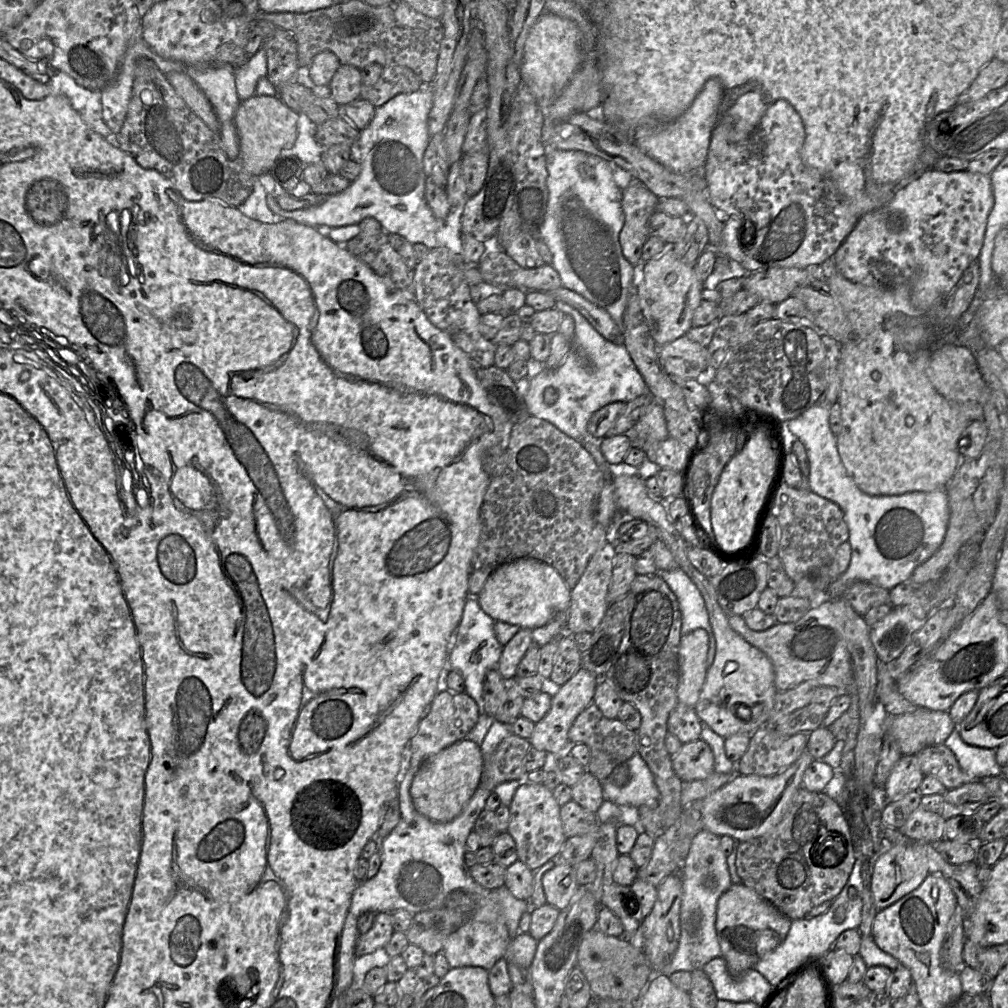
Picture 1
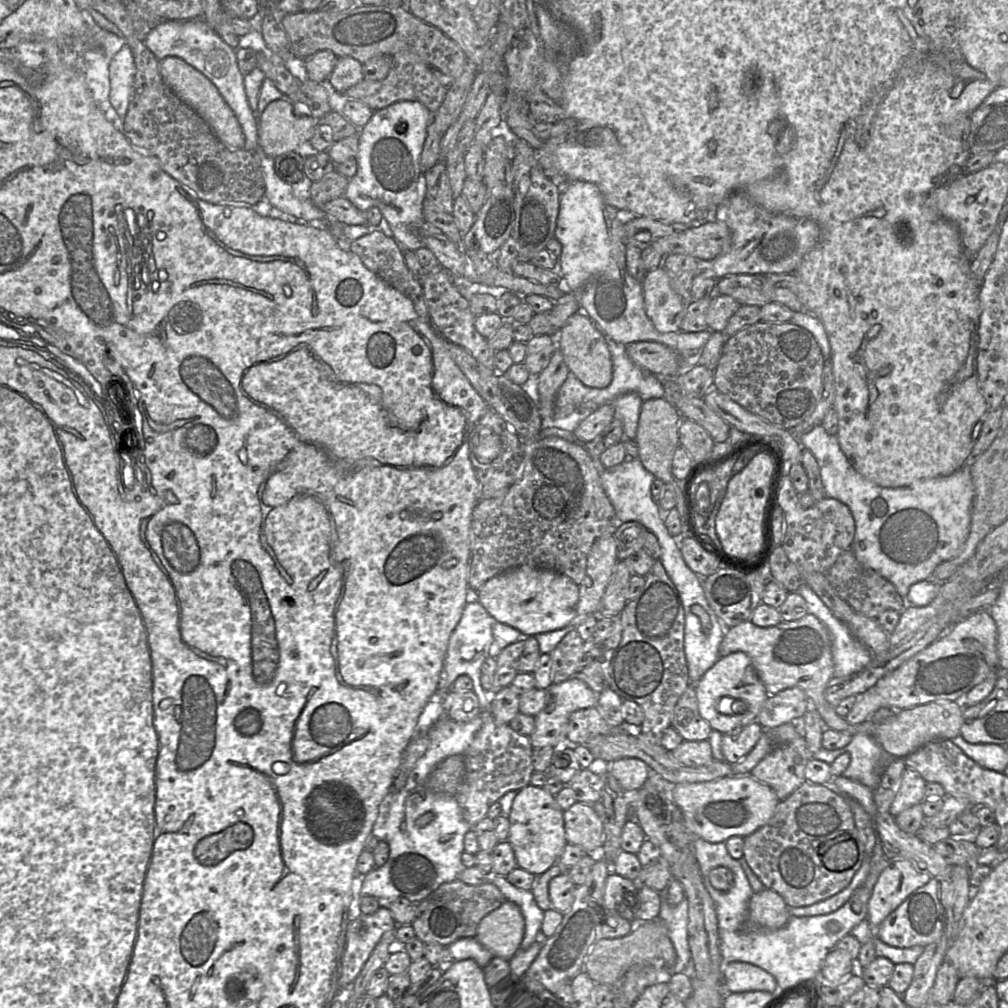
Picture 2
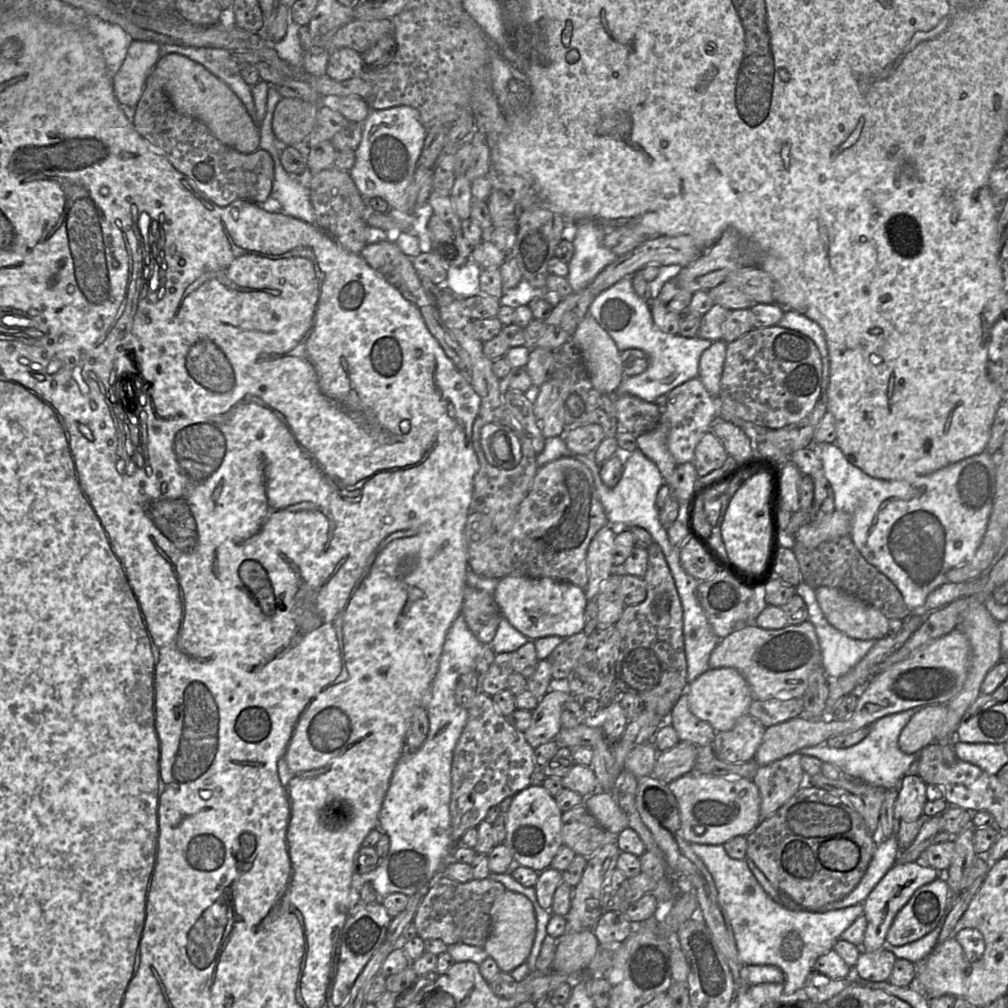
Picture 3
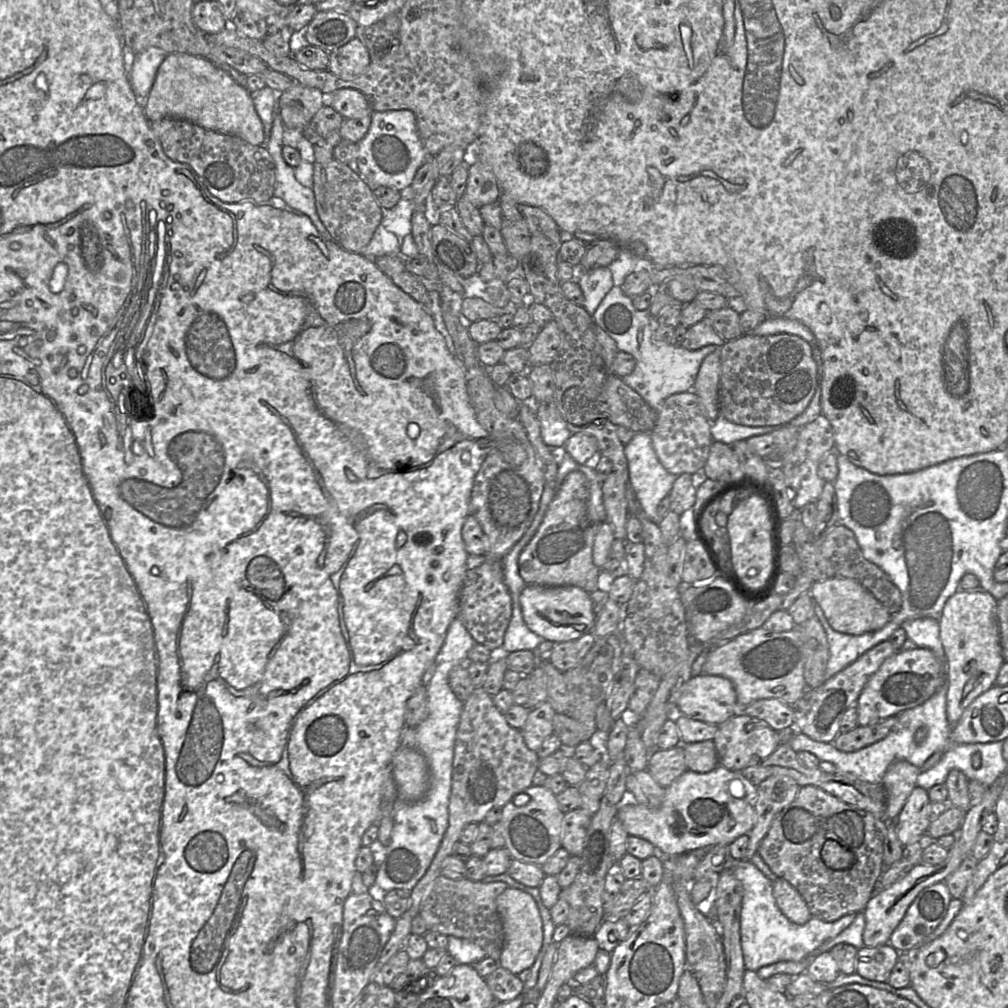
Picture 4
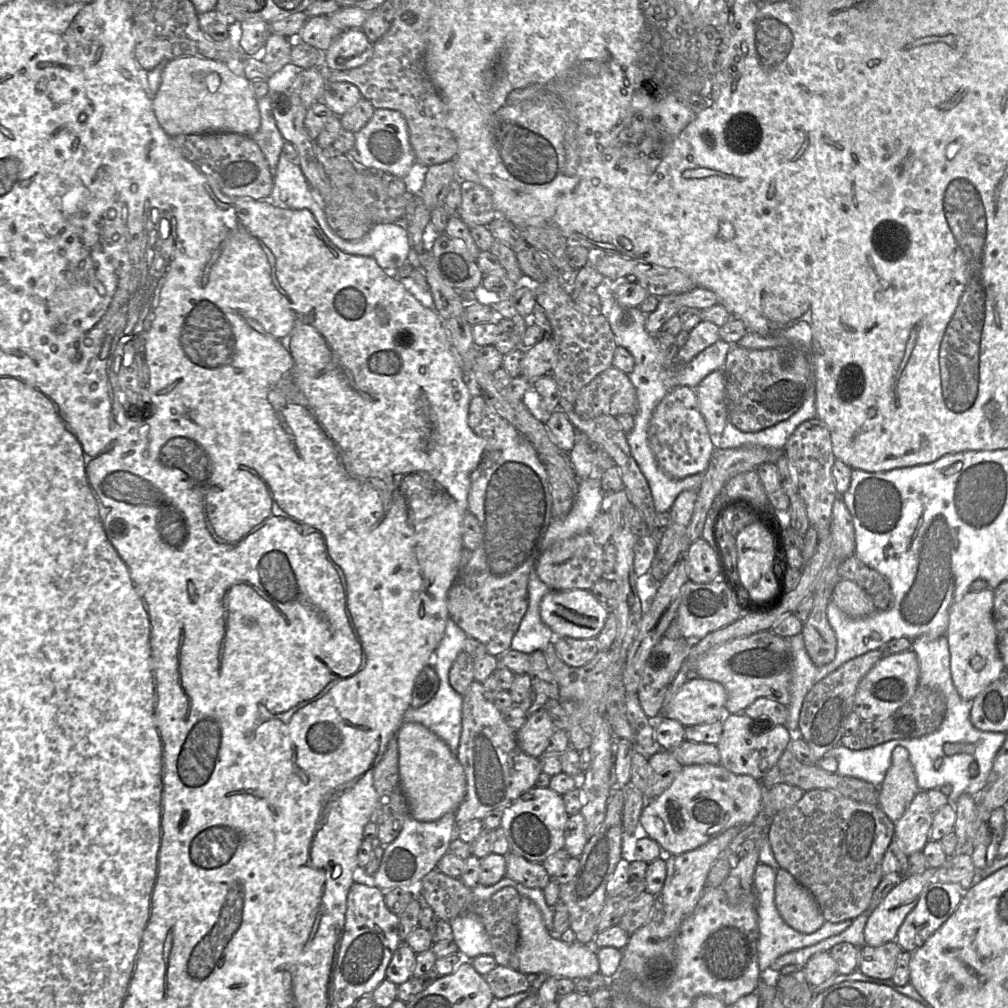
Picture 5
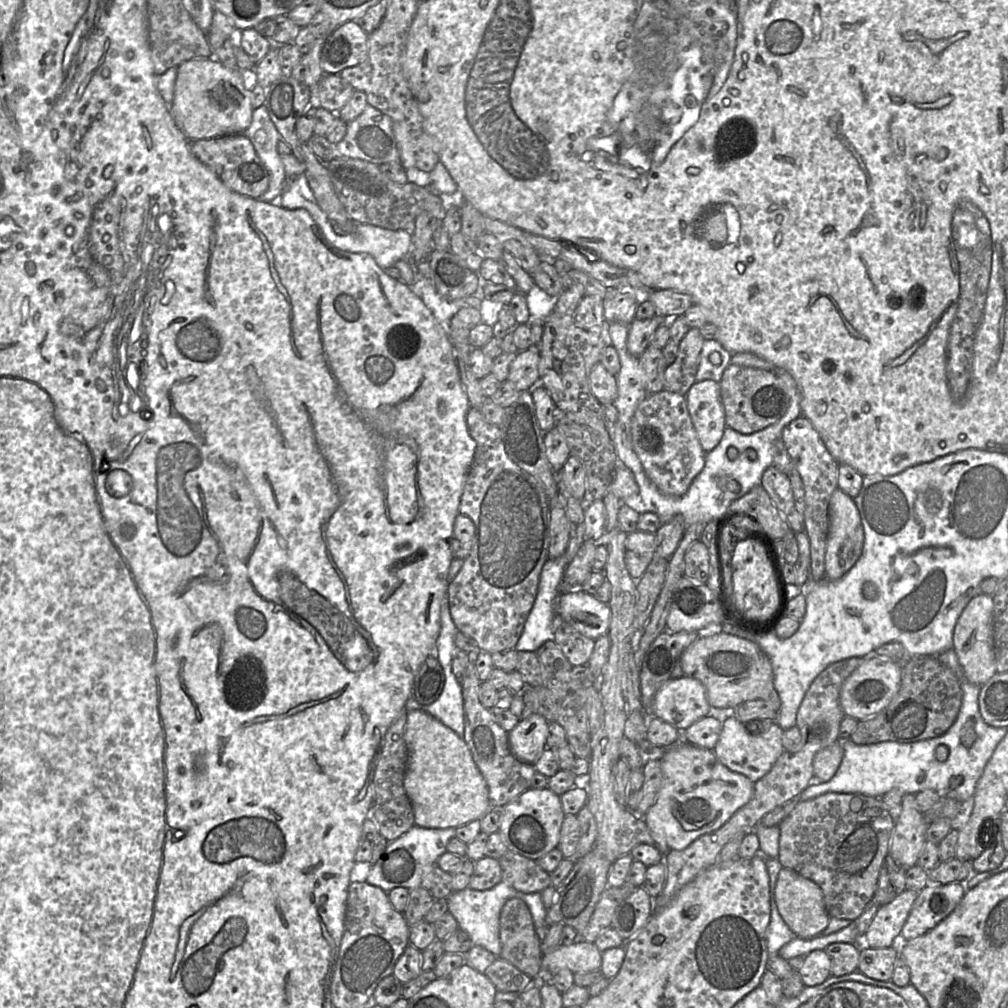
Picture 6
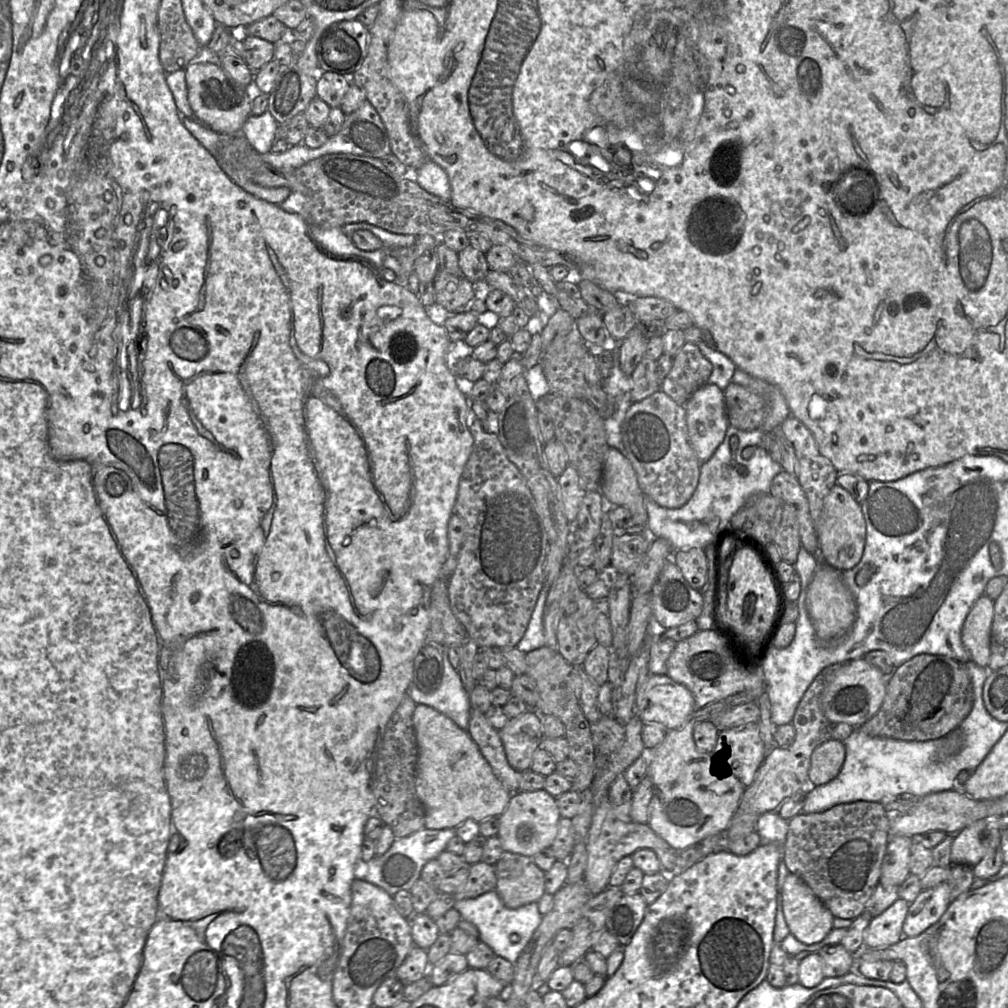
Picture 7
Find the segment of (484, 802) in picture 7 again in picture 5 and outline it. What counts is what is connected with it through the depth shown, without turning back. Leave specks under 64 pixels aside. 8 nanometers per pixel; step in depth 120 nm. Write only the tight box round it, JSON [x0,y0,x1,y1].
[398,722,466,822]

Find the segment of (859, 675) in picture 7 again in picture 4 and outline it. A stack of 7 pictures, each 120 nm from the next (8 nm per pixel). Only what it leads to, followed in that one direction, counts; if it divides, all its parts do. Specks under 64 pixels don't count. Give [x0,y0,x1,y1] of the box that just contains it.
[857,644,946,726]

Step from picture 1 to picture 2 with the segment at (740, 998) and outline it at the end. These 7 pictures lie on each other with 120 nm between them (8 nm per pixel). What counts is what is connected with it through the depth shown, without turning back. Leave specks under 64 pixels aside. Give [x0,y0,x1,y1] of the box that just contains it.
[722,962,778,993]

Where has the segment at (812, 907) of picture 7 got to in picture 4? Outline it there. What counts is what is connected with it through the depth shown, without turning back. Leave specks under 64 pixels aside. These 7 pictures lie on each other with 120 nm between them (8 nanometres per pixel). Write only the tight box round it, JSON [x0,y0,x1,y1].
[773,878,812,925]

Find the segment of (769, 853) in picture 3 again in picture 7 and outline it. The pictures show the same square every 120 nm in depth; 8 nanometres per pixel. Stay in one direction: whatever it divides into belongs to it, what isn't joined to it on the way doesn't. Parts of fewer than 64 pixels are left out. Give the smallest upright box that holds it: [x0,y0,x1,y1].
[782,800,890,920]

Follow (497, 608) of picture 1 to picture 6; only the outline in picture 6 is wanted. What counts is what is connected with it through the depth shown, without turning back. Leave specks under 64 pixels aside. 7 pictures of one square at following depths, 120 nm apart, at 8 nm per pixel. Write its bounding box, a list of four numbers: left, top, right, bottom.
[556,588,611,639]

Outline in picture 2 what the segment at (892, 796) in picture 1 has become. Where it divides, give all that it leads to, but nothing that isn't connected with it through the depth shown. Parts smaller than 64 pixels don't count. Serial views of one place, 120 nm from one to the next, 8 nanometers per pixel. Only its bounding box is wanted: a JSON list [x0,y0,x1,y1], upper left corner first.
[889,767,926,817]

